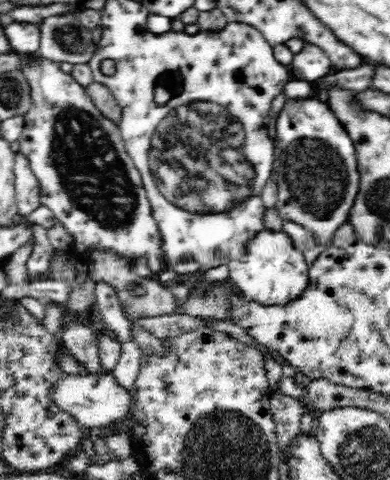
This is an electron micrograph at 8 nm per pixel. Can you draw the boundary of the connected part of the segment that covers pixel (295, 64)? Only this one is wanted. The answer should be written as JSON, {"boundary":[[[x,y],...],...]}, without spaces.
{"boundary":[[[305,43],[302,50],[293,56],[289,69],[293,77],[312,83],[312,80],[318,81],[318,78],[324,78],[326,74],[330,74],[332,64],[318,46]]]}

